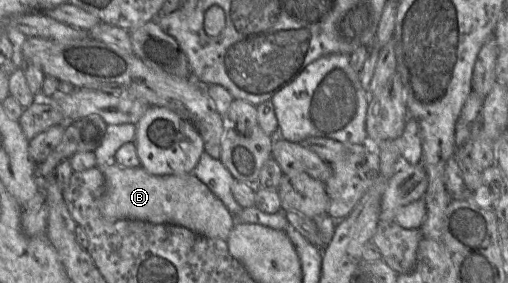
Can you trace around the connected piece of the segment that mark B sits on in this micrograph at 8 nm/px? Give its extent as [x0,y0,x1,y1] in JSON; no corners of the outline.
[100,163,237,240]

